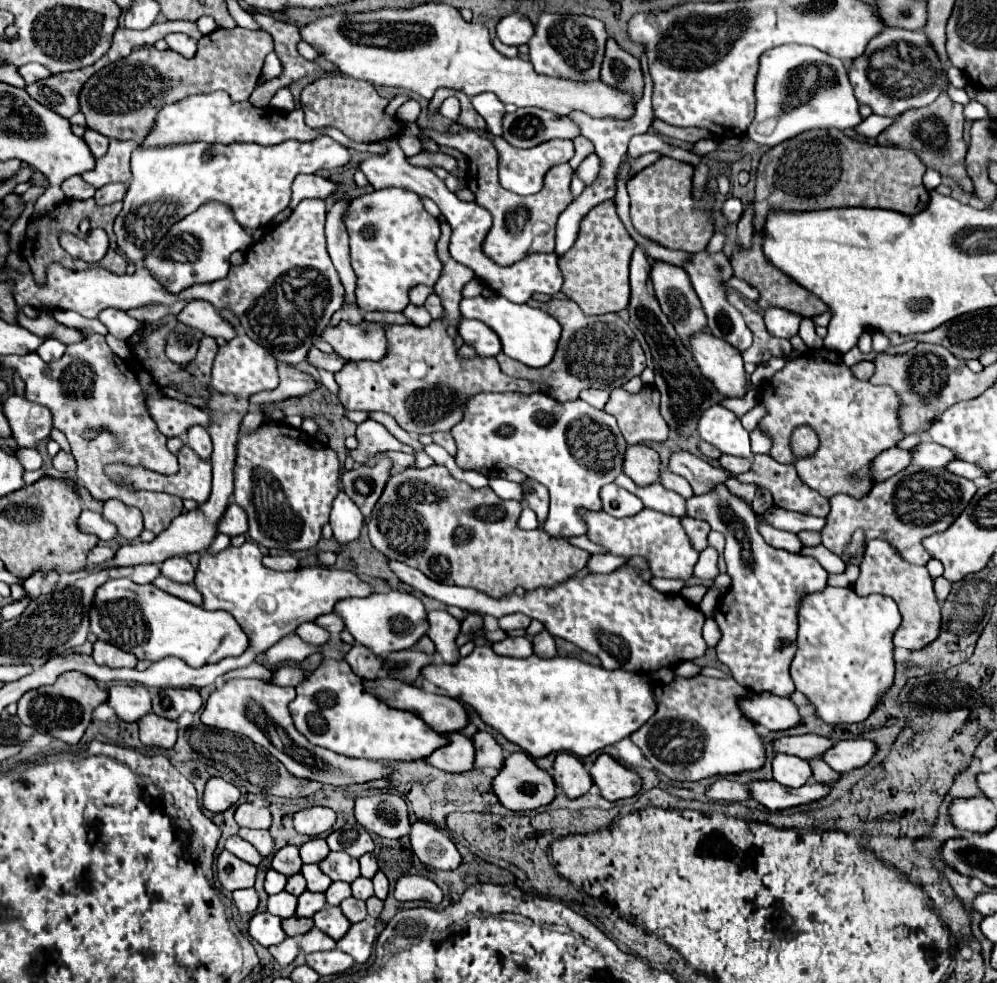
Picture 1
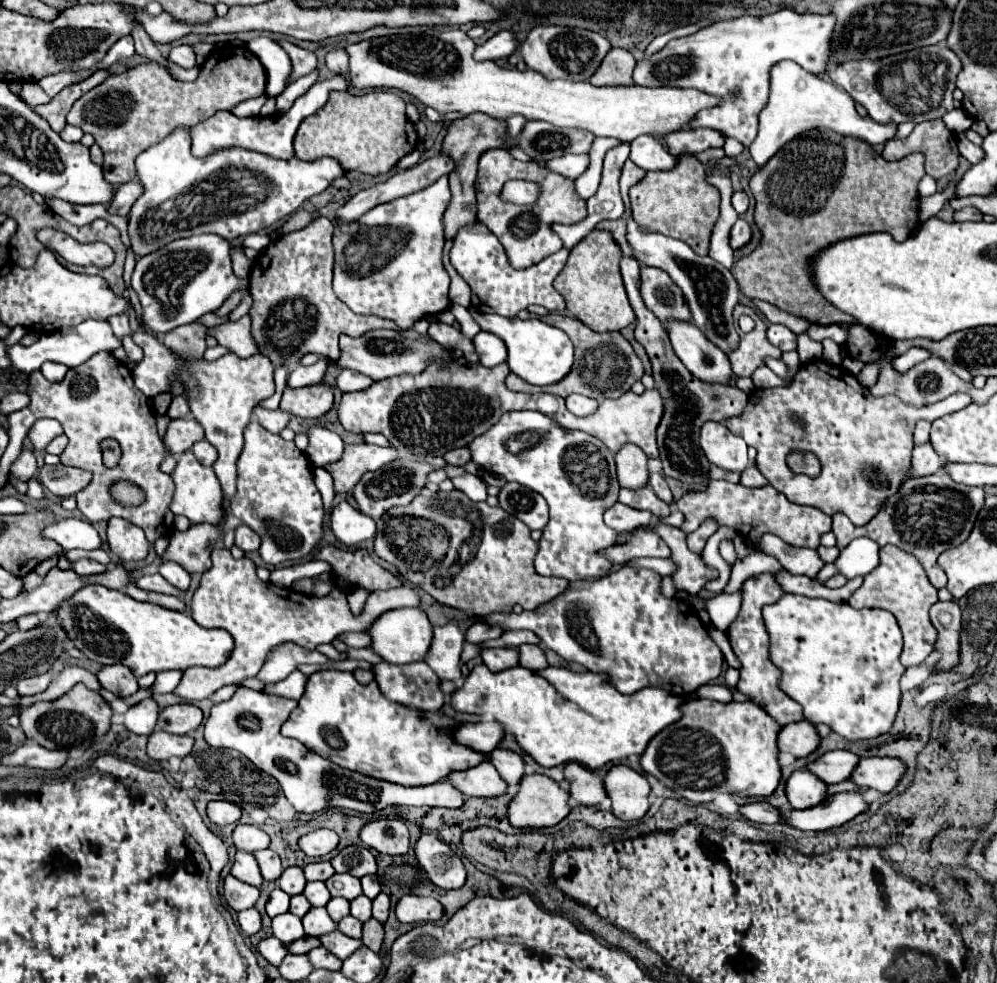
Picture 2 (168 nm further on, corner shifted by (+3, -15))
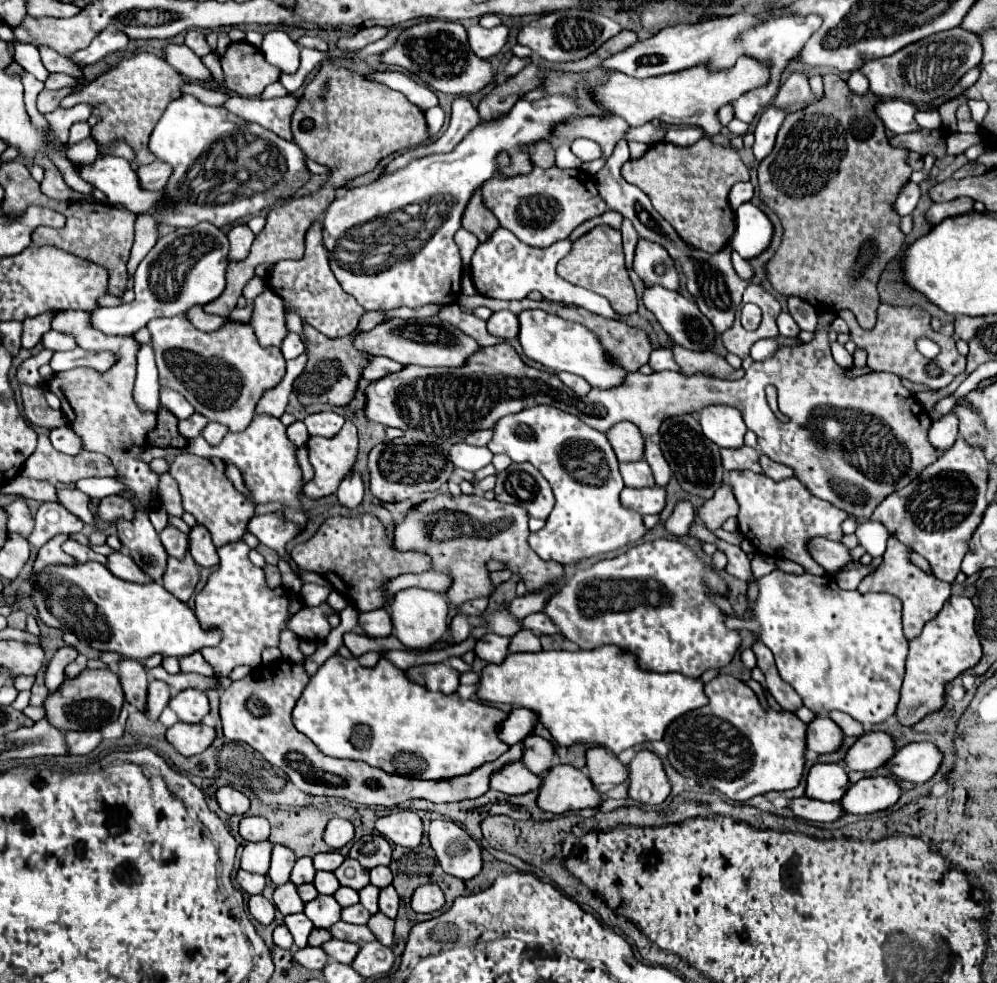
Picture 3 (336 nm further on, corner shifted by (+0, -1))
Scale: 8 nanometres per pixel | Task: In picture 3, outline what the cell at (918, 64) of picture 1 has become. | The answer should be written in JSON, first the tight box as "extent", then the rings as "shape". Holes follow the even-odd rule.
{"extent":[859,27,981,101],"shape":[[[957,27],[945,33],[935,33],[933,37],[925,37],[925,41],[917,41],[917,45],[909,45],[893,57],[869,61],[859,71],[865,73],[871,83],[871,91],[879,97],[933,101],[953,89],[953,85],[969,69],[977,67],[981,63],[981,55],[981,37],[971,31],[965,31],[963,27]]]}

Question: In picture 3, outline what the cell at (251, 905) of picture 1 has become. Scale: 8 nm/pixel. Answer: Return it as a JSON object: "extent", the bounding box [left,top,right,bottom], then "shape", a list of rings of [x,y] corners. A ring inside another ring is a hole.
{"extent":[249,895,275,925],"shape":[[[251,895],[249,897],[249,913],[261,923],[269,925],[275,917],[275,907],[271,901],[267,901],[263,895]]]}

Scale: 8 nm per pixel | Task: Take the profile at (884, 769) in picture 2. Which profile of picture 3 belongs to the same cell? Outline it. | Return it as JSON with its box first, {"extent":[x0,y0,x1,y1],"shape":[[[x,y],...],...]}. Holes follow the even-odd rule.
{"extent":[885,743,943,783],"shape":[[[909,743],[907,747],[899,749],[885,767],[897,777],[913,783],[929,781],[941,767],[943,753],[931,743]]]}

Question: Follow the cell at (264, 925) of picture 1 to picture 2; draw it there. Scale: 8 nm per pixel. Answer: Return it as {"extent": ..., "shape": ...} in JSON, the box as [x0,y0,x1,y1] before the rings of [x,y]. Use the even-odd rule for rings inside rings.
{"extent":[258,937,288,965],"shape":[[[266,937],[266,939],[262,939],[262,941],[258,943],[258,951],[260,951],[260,955],[262,955],[268,963],[272,963],[272,965],[282,963],[282,959],[288,955],[286,945],[284,945],[282,941],[278,941],[276,937]]]}

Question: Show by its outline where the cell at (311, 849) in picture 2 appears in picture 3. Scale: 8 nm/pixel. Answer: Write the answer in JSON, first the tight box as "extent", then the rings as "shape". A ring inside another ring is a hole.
{"extent":[325,819,355,849],"shape":[[[331,819],[325,829],[325,843],[333,849],[345,847],[355,837],[353,823],[347,819]]]}

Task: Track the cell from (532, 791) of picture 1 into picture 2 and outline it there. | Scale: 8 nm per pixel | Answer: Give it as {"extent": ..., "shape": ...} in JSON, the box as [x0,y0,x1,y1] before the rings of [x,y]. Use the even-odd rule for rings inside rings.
{"extent":[508,775,568,827],"shape":[[[524,775],[518,793],[508,805],[508,821],[514,827],[552,827],[568,813],[568,793],[546,775]]]}

